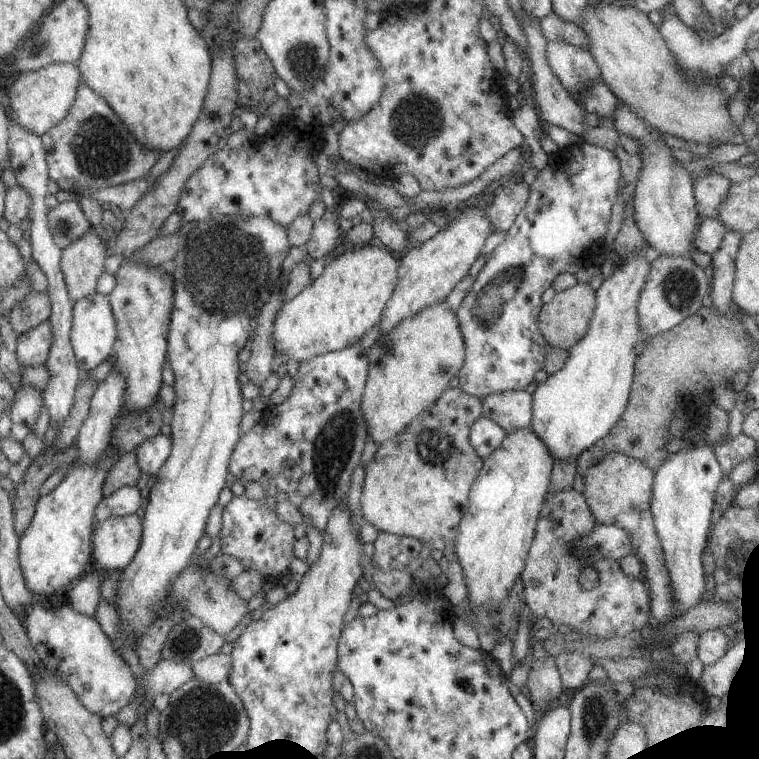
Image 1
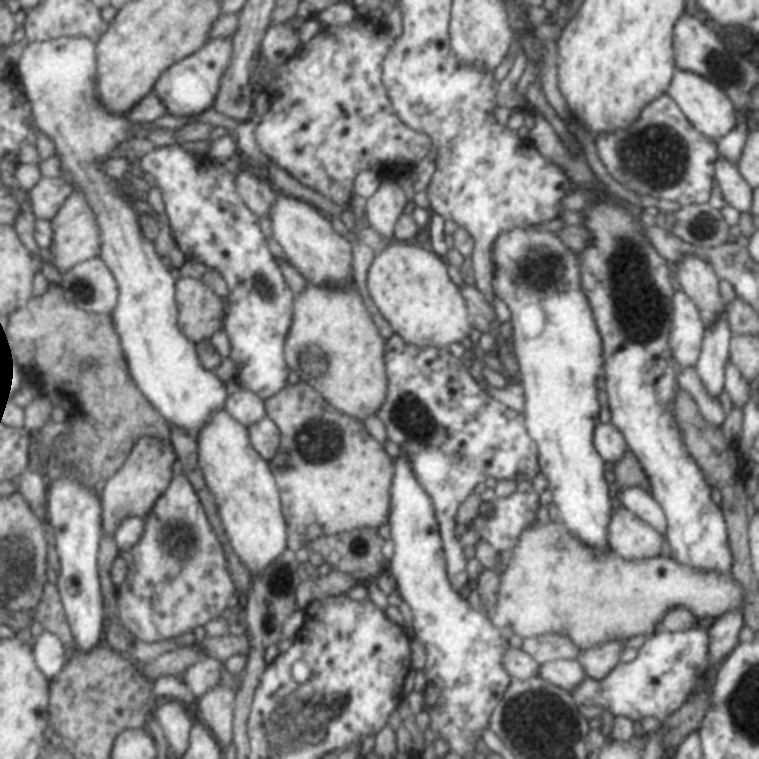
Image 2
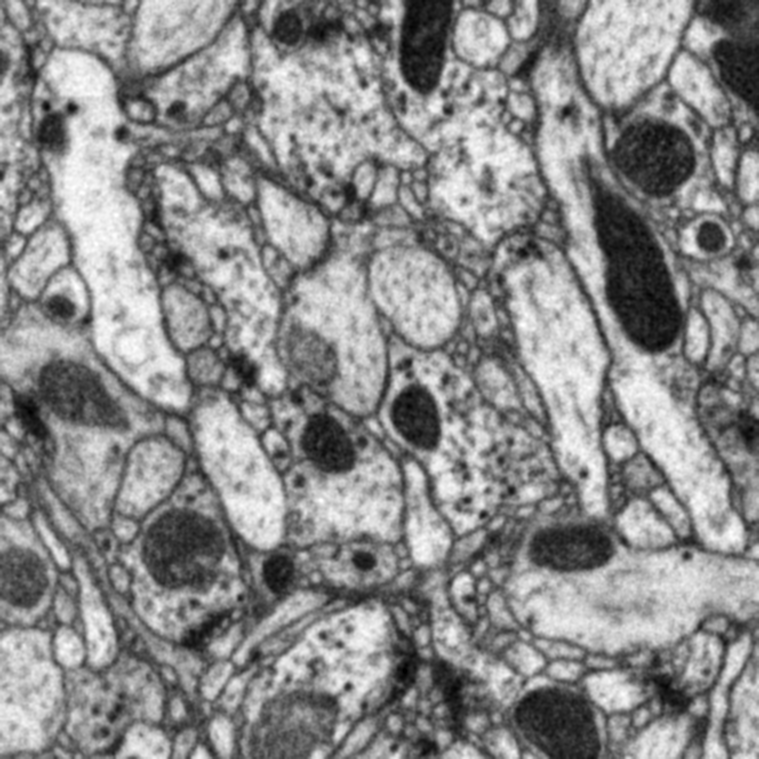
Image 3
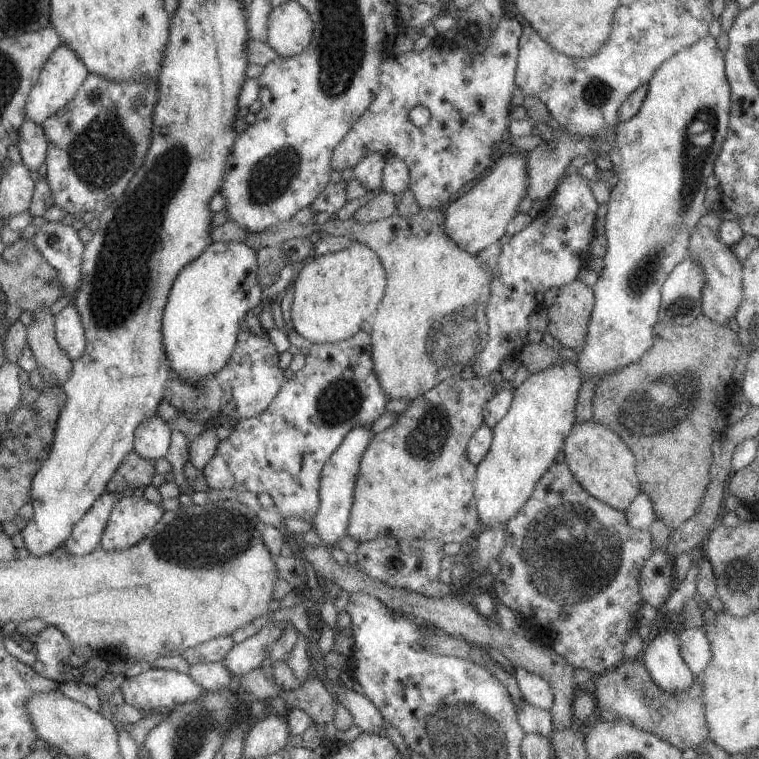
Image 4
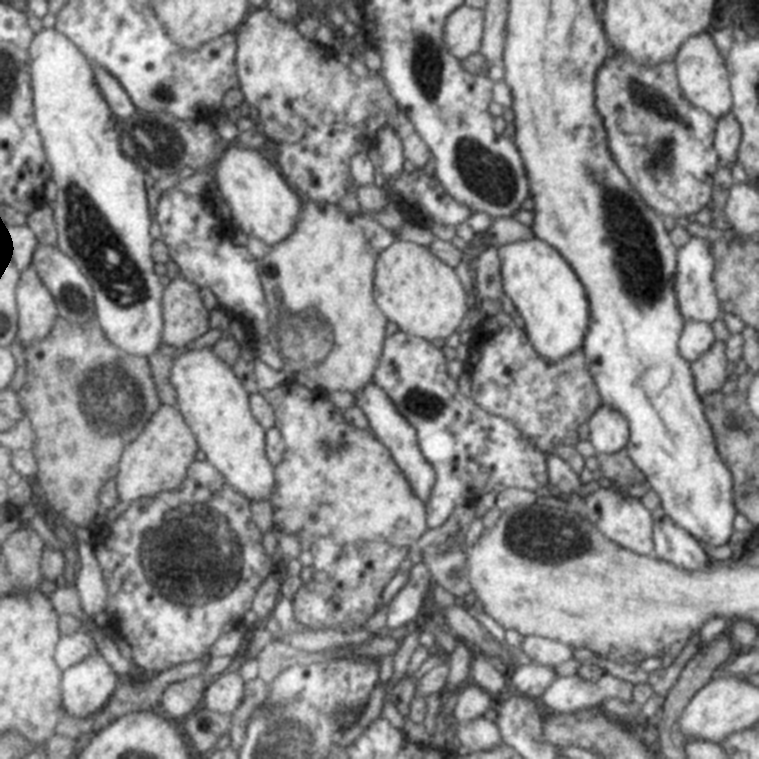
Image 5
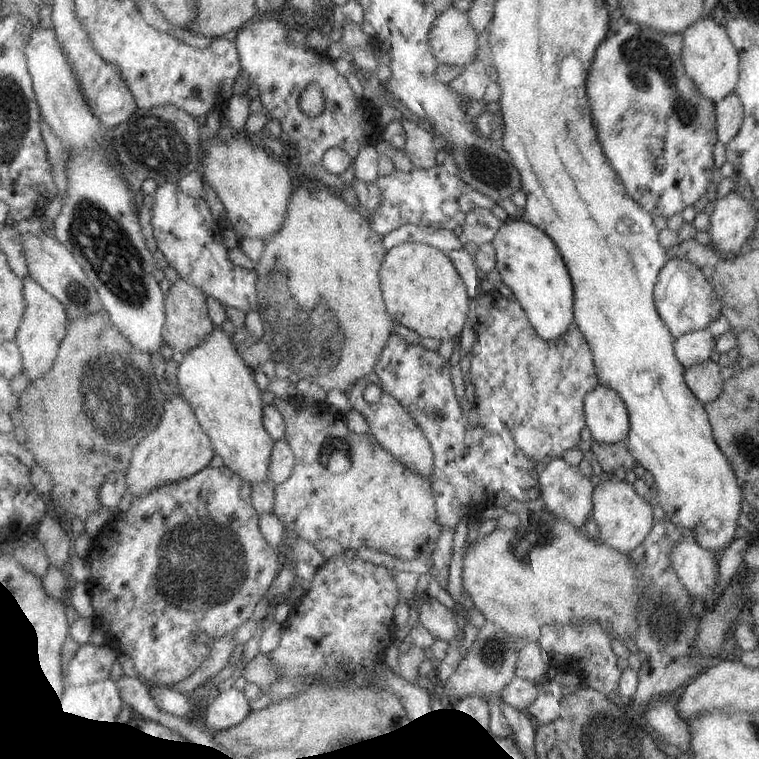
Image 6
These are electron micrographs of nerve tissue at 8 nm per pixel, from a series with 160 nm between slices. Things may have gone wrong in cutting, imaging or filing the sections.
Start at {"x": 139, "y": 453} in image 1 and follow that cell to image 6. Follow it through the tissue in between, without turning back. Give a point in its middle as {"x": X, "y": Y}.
{"x": 608, "y": 420}

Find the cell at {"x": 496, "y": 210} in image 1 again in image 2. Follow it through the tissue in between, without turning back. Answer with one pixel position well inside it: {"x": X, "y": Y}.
{"x": 256, "y": 194}

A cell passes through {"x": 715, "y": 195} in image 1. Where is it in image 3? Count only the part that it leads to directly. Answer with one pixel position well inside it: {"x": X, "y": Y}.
{"x": 32, "y": 216}

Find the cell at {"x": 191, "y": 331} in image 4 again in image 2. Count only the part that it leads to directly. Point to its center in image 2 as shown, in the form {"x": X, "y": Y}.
{"x": 556, "y": 343}

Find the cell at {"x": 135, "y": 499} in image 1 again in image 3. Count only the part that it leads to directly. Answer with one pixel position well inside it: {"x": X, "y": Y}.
{"x": 661, "y": 497}

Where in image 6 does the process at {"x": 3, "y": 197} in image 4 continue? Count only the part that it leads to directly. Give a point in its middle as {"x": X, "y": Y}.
{"x": 732, "y": 222}

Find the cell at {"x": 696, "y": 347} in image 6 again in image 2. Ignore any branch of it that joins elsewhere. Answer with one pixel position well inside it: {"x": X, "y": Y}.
{"x": 688, "y": 331}

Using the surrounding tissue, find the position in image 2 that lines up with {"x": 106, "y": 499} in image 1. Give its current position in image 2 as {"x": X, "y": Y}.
{"x": 650, "y": 499}

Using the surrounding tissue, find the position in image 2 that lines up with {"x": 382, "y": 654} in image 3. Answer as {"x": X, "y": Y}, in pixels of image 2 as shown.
{"x": 381, "y": 654}

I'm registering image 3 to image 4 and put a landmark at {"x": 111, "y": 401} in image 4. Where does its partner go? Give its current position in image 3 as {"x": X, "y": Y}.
{"x": 660, "y": 398}

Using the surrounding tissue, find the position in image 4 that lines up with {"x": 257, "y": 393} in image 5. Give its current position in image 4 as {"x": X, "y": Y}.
{"x": 501, "y": 393}

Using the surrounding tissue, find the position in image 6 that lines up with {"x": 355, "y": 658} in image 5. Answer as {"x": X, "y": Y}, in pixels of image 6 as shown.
{"x": 356, "y": 668}

